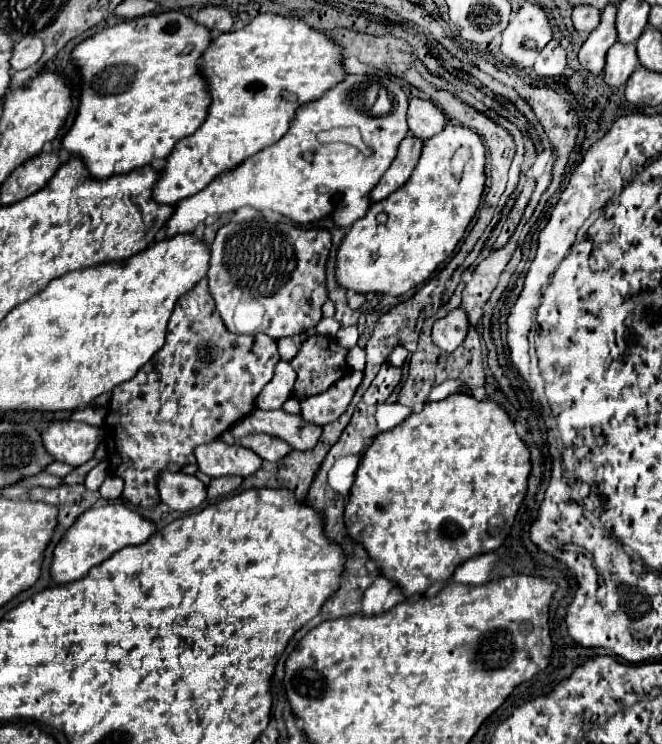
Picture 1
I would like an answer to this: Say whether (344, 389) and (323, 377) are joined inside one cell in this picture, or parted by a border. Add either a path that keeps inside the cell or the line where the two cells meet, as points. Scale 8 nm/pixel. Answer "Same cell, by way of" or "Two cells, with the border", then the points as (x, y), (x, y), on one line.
Two cells, with the border (300, 403), (315, 394), (326, 392), (333, 384), (336, 384), (341, 378), (348, 375), (350, 371)

